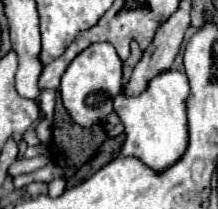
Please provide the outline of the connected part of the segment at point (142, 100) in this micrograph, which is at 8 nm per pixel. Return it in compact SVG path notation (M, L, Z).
M167 70L153 76L147 82L147 88L137 96L129 96L127 86L123 84L113 100L113 112L119 116L125 128L121 156L137 156L155 170L163 170L171 162L175 162L175 158L181 158L183 150L187 148L187 94L189 82L185 72L179 70Z

